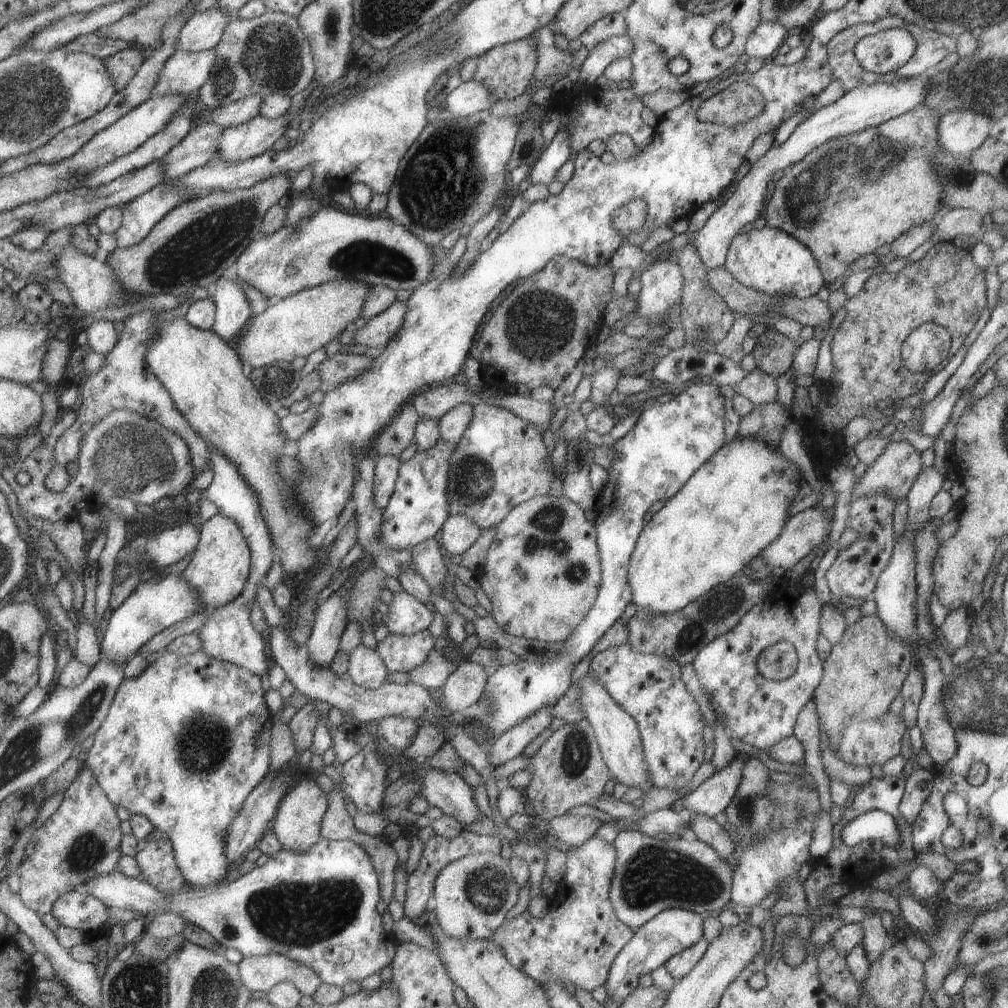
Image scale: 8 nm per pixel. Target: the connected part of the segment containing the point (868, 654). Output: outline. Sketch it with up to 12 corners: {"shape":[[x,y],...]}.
{"shape":[[876,614],[846,625],[814,688],[837,752],[900,695],[913,649]]}

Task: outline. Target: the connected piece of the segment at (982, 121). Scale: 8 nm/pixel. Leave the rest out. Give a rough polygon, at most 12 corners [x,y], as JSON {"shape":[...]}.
{"shape":[[973,110],[938,117],[937,146],[969,152],[989,136],[991,120]]}

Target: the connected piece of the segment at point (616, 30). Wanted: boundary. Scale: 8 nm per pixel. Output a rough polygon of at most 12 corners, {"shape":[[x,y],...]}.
{"shape":[[622,13],[603,16],[588,26],[579,42],[587,50],[610,36],[625,36]]}

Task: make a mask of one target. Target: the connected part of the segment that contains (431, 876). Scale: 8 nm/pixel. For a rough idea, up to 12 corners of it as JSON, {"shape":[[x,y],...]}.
{"shape":[[461,831],[434,835],[422,846],[406,879],[402,904],[416,923],[431,898],[438,872],[471,853],[499,854],[495,836]]}

